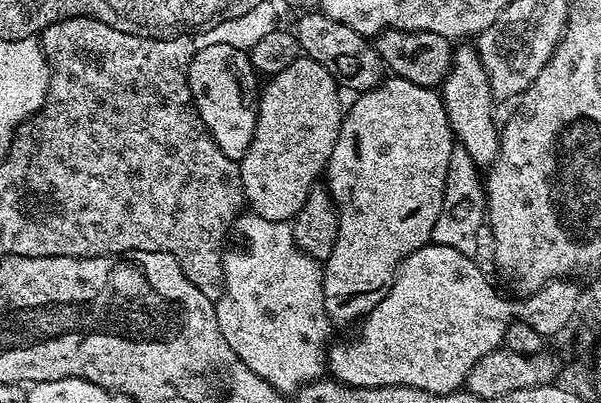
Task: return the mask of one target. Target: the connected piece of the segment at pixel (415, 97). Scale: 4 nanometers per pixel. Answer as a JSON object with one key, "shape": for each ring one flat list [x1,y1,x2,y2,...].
{"shape":[[391,75,383,79,372,90,361,93,354,105,345,109,340,134,336,138,336,146,330,155,330,161,326,163,324,173,324,186,330,191,334,204,338,207,338,233,336,234,336,246,332,246,332,254,324,261,322,269,324,286,324,310,331,325,350,324,361,321,373,308,388,294,388,290,394,285,394,279,402,265,416,250,420,250,426,244,431,243,436,218,440,218,440,206,444,198,444,178,448,178,448,158,452,158,452,150,456,147,454,132,448,122,446,107,441,95,435,89,416,86,416,82,408,82,404,78]]}

